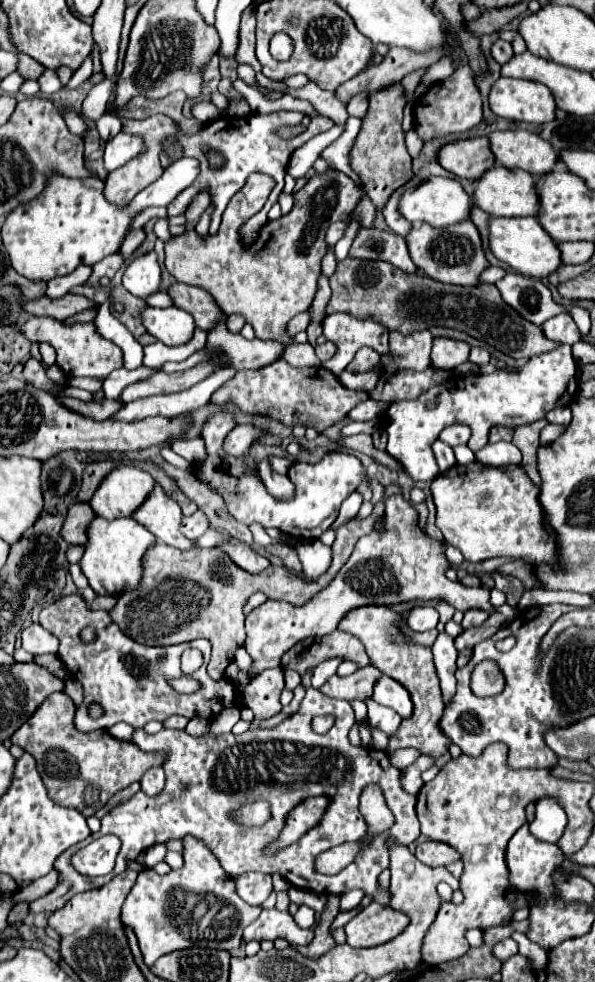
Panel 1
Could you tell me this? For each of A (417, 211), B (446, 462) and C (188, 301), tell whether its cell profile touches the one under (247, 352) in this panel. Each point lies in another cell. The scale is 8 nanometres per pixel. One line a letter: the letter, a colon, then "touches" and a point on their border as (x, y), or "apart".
A: apart
B: apart
C: touches (215, 322)

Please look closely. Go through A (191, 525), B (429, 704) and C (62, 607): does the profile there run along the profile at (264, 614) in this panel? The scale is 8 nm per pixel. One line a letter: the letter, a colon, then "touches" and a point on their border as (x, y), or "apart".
A: apart
B: touches (363, 605)
C: touches (235, 688)

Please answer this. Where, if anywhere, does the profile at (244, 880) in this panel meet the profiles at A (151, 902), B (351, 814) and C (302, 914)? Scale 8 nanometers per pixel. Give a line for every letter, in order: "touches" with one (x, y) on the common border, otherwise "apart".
A: touches (241, 897)
B: touches (254, 871)
C: apart

